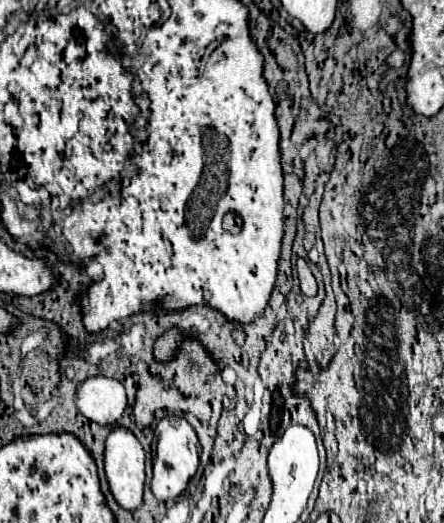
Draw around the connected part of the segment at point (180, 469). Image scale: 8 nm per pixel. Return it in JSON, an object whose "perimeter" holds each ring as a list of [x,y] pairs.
{"perimeter":[[[172,415],[166,416],[165,419],[159,421],[155,429],[155,436],[157,446],[155,447],[153,459],[151,490],[155,497],[171,495],[171,499],[175,499],[185,491],[187,483],[191,481],[191,477],[199,469],[199,455],[201,455],[199,437],[197,437],[195,429],[189,425],[187,419]]]}

